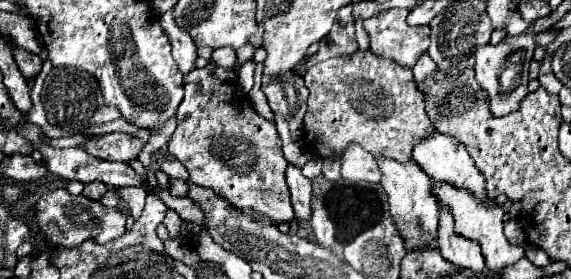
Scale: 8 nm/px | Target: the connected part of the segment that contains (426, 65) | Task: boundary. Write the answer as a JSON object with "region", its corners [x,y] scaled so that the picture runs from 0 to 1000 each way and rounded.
{"region":[[[744,190],[734,204],[734,219],[727,226],[723,240],[723,269],[727,269],[727,290],[737,305],[744,297],[748,283],[755,283],[762,269],[762,226],[755,219],[755,204]]]}

